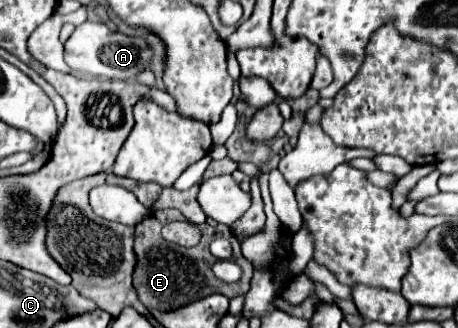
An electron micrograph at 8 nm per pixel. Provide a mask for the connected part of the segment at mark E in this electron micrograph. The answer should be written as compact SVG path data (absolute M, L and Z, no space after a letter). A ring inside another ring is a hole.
M162 209L162 211L152 211L150 217L146 217L142 223L136 225L136 237L134 237L134 253L136 253L136 269L134 269L134 289L138 291L140 301L148 307L148 309L178 309L186 303L198 301L202 297L214 295L214 293L222 293L228 299L236 297L236 295L244 295L250 289L250 279L252 279L252 265L250 261L244 259L244 255L240 253L240 243L236 241L236 237L232 235L232 231L226 225L200 225L202 229L202 241L196 247L184 249L184 247L176 247L168 241L162 239L160 229L170 223L170 221L182 221L182 213L176 209ZM214 235L224 235L230 243L232 243L232 261L238 263L242 267L242 277L236 283L224 283L220 279L216 279L216 275L212 273L212 265L216 263L216 257L212 257L208 245L214 239Z

